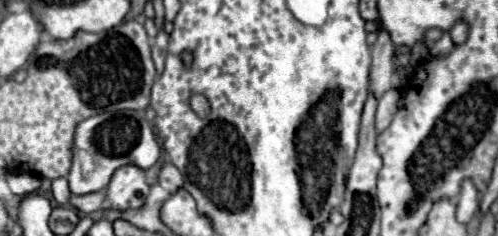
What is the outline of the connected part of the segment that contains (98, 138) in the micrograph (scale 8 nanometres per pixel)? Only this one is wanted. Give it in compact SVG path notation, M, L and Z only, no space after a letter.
M141 110L133 112L103 112L77 124L73 138L71 168L67 174L69 190L73 194L91 194L105 190L113 172L121 166L133 164L141 170L149 170L159 160L159 144L153 128L145 120Z

